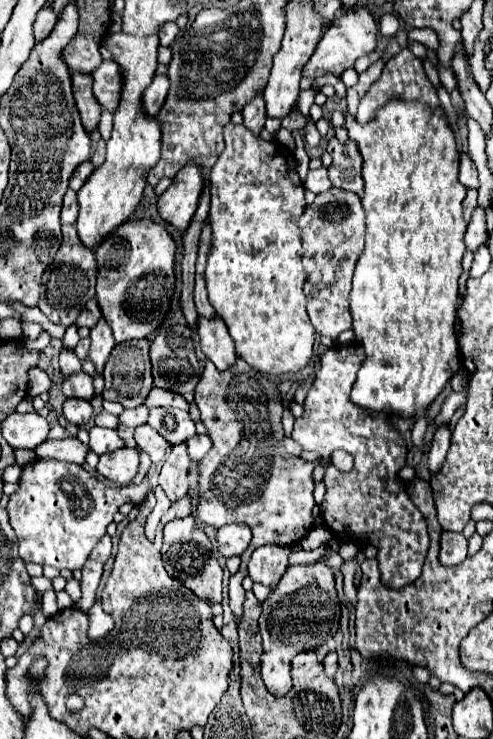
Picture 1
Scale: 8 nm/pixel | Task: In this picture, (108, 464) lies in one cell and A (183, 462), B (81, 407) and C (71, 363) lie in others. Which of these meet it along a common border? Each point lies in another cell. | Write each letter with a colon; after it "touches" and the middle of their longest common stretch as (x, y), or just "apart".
A: apart
B: apart
C: apart

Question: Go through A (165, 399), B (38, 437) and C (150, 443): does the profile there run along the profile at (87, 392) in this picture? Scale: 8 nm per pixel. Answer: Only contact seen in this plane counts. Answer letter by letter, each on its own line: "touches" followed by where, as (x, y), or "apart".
A: apart
B: apart
C: apart

